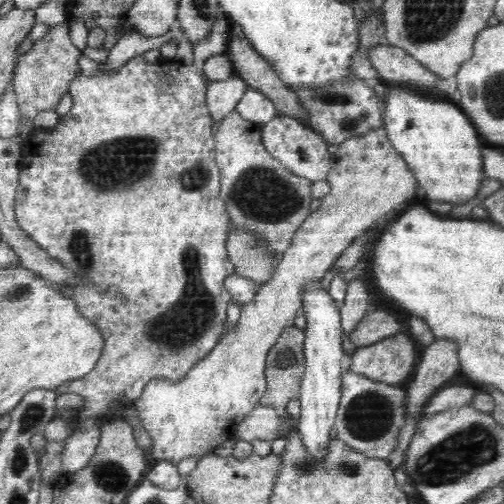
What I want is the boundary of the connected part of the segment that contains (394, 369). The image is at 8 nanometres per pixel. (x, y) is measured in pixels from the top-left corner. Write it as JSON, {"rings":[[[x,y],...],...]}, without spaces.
{"rings":[[[404,331],[390,338],[383,338],[368,346],[358,347],[352,355],[347,356],[345,365],[352,372],[363,374],[372,380],[384,382],[389,385],[397,385],[412,377],[414,366],[417,364],[420,354],[417,353],[410,334]]]}

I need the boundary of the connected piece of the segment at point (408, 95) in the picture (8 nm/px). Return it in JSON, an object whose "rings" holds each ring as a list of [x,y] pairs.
{"rings":[[[394,88],[386,98],[382,119],[390,143],[417,178],[420,196],[460,206],[478,194],[483,171],[480,140],[476,128],[457,104]]]}

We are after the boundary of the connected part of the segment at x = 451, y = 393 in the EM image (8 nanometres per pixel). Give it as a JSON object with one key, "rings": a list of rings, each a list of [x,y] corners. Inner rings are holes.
{"rings":[[[450,386],[442,387],[436,394],[429,398],[425,405],[426,416],[447,411],[450,408],[460,408],[472,405],[477,387]]]}

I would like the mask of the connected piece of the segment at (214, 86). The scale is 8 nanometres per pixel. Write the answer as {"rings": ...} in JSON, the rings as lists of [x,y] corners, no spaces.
{"rings":[[[235,73],[227,79],[212,81],[207,86],[205,99],[215,122],[222,122],[222,119],[235,110],[235,106],[242,100],[248,83]]]}

